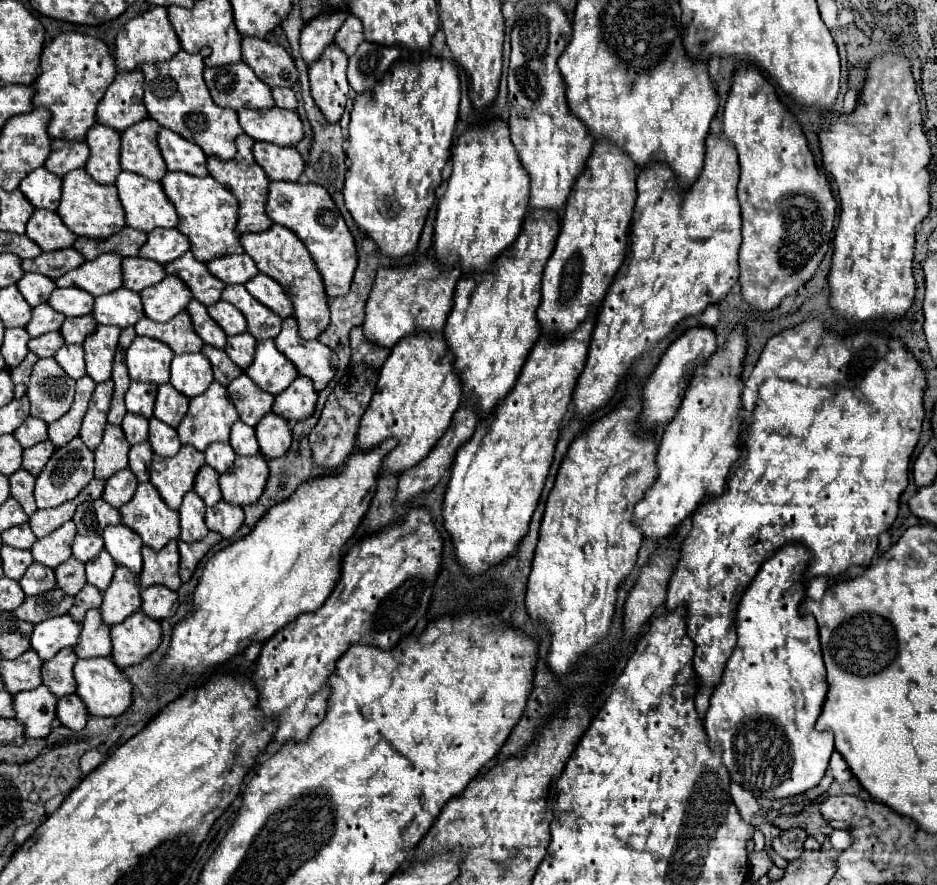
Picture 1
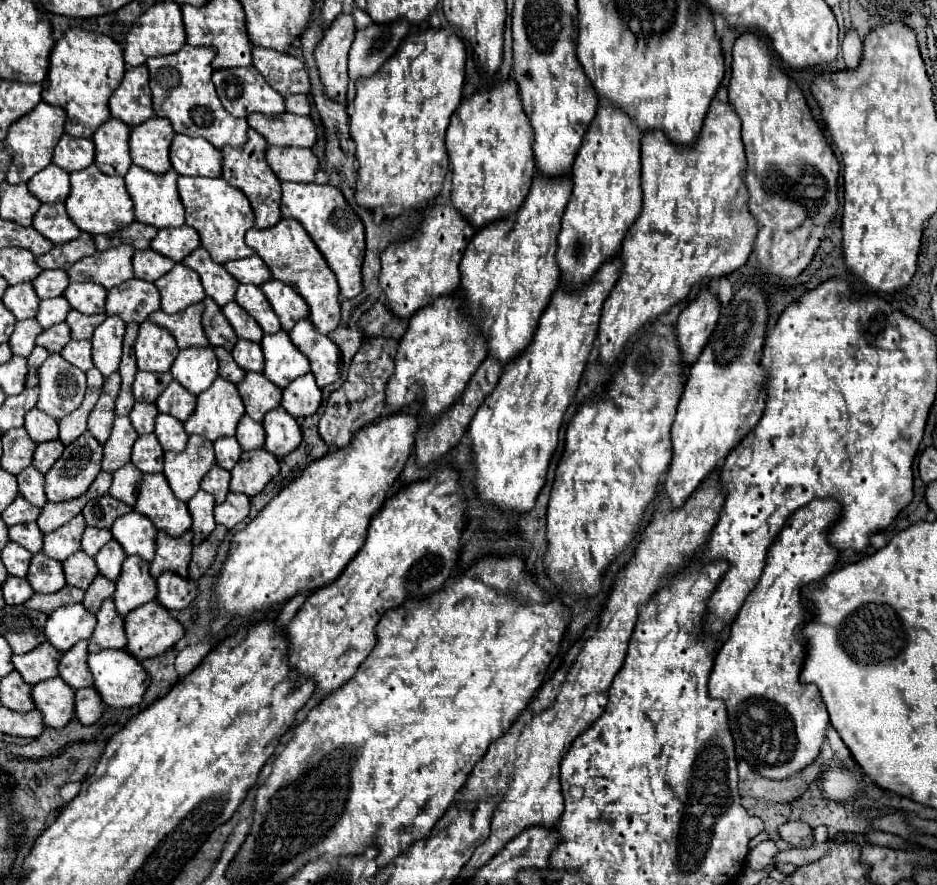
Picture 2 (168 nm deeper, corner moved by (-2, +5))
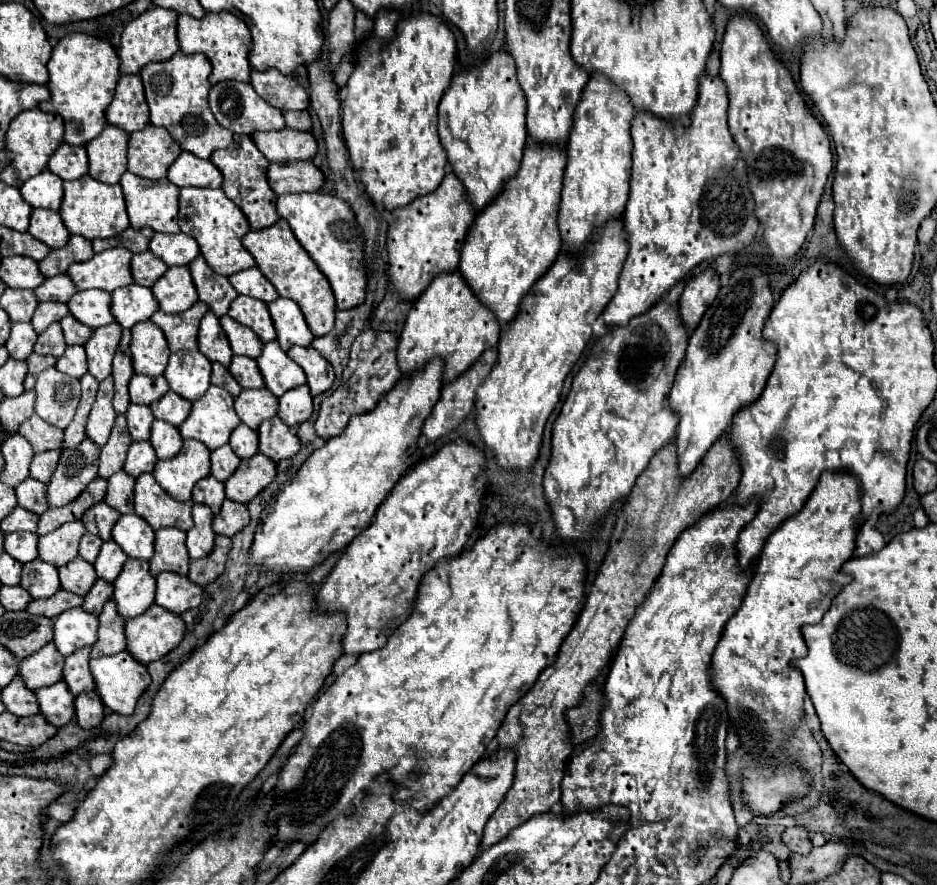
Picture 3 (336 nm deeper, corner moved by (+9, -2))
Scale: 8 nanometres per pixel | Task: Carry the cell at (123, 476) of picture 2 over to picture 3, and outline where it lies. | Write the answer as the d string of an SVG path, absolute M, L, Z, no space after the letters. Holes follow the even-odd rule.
M118 470L108 478L108 492L104 502L116 508L120 514L134 512L134 478L124 470Z

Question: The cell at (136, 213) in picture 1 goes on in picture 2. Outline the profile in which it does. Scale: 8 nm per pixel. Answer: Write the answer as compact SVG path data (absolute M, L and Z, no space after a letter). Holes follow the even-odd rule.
M131 165L129 173L125 175L125 185L127 185L127 191L129 191L133 203L135 203L135 221L153 225L157 229L183 225L185 223L185 209L183 209L179 191L177 191L177 179L179 179L179 173L175 173L173 169L163 175L157 175L147 169L141 169L137 165Z

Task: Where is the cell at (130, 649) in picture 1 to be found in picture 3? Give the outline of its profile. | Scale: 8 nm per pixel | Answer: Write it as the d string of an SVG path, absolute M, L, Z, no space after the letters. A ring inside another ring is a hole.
M152 604L144 614L126 620L124 634L126 650L132 658L148 664L160 660L180 644L184 636L184 622L180 616L172 616L172 612Z

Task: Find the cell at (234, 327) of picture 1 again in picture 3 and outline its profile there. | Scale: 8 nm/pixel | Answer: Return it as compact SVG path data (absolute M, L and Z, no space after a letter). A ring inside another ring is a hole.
M228 314L220 318L220 324L228 336L228 342L234 350L234 354L242 354L242 356L250 356L250 358L258 358L262 352L262 342L260 338L248 328L238 324L236 320L232 320Z

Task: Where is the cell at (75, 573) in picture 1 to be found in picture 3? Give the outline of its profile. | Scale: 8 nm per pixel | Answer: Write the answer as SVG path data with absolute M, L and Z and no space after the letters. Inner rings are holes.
M80 556L70 560L68 564L64 564L58 572L60 572L62 588L68 592L74 592L78 596L86 596L88 590L92 588L92 584L96 582L94 566L86 560L82 560Z

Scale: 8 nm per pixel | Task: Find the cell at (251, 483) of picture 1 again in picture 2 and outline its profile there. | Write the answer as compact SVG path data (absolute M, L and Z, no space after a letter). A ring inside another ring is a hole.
M263 447L243 451L239 463L231 471L231 491L253 497L261 493L275 475L279 475L279 459L273 453Z

